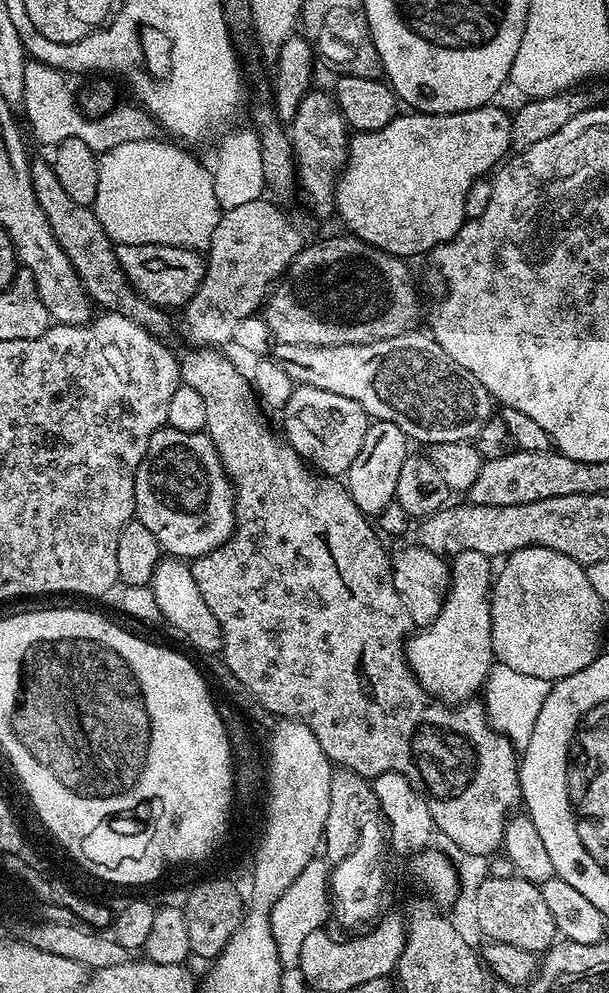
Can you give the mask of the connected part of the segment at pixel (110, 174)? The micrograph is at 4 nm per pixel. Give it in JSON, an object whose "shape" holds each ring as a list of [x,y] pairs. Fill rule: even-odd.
{"shape":[[[155,138],[144,141],[125,142],[120,146],[115,146],[109,152],[99,153],[100,169],[98,170],[98,194],[91,204],[91,209],[95,212],[98,222],[102,222],[102,230],[106,230],[108,237],[116,244],[165,244],[166,246],[178,246],[179,248],[194,248],[197,250],[207,249],[208,239],[214,234],[214,226],[218,226],[222,209],[215,198],[214,182],[212,180],[213,173],[203,168],[190,153],[187,147],[181,146],[176,142],[169,142],[164,138]]]}

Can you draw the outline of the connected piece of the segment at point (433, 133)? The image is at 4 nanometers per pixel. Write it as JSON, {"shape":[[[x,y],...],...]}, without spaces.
{"shape":[[[495,103],[486,104],[482,108],[466,110],[465,112],[455,112],[454,114],[430,114],[429,112],[409,111],[409,116],[398,114],[382,130],[373,132],[356,132],[348,142],[348,163],[345,164],[340,179],[336,181],[336,212],[344,219],[344,224],[351,235],[356,236],[362,242],[374,246],[378,250],[386,250],[390,254],[401,258],[416,256],[419,252],[431,253],[433,248],[444,244],[447,240],[452,240],[458,234],[460,227],[464,225],[466,213],[464,207],[468,204],[468,195],[472,192],[476,180],[480,180],[484,175],[487,177],[509,155],[512,148],[510,130],[512,129],[511,115],[502,109],[496,108]]]}

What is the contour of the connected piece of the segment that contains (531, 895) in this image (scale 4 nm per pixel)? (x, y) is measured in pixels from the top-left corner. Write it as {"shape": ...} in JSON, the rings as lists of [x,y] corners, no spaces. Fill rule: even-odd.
{"shape":[[[515,874],[506,878],[489,875],[478,888],[475,904],[481,934],[491,943],[507,942],[509,946],[518,946],[522,950],[530,950],[537,954],[547,952],[557,943],[554,914],[550,914],[546,900],[540,893],[539,884],[532,884]]]}

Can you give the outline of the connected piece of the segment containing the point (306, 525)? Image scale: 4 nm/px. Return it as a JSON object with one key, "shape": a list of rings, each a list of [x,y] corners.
{"shape":[[[196,346],[188,352],[185,356],[179,357],[180,362],[180,378],[183,384],[190,386],[194,390],[198,390],[198,394],[202,394],[202,403],[206,405],[206,431],[209,438],[214,442],[214,446],[218,450],[218,458],[222,462],[224,467],[224,473],[228,476],[228,479],[232,482],[234,489],[234,495],[236,497],[236,527],[232,529],[232,537],[226,541],[222,546],[218,546],[214,550],[210,550],[210,554],[205,556],[195,557],[191,561],[190,567],[192,570],[192,577],[194,582],[198,586],[198,594],[202,594],[202,602],[206,602],[206,606],[210,606],[210,614],[214,614],[214,618],[218,622],[220,627],[220,638],[222,641],[222,657],[224,656],[224,664],[232,671],[232,676],[265,708],[268,712],[273,712],[276,718],[287,718],[290,720],[301,720],[303,724],[309,728],[314,734],[314,738],[318,738],[318,746],[322,746],[322,750],[328,756],[328,759],[332,761],[333,765],[339,766],[341,769],[349,772],[357,772],[358,775],[365,778],[375,778],[378,775],[386,774],[387,772],[397,772],[404,778],[406,782],[413,787],[414,791],[421,796],[426,802],[426,806],[429,807],[430,814],[432,815],[432,822],[437,833],[440,832],[449,840],[452,844],[457,844],[456,848],[461,852],[469,852],[470,854],[478,854],[485,857],[491,857],[493,854],[501,851],[504,843],[504,831],[506,830],[506,822],[509,816],[513,815],[514,809],[512,808],[515,804],[521,803],[522,797],[520,794],[520,769],[518,767],[518,752],[513,747],[512,742],[507,739],[502,733],[498,733],[489,724],[488,713],[485,712],[485,706],[479,699],[473,698],[467,702],[461,702],[455,706],[449,706],[431,696],[425,692],[423,686],[416,680],[412,674],[412,668],[408,664],[408,657],[406,655],[406,641],[409,639],[410,633],[413,631],[414,625],[410,614],[406,614],[406,606],[402,606],[402,598],[398,598],[398,590],[394,590],[394,578],[392,577],[392,562],[390,559],[389,549],[384,549],[380,545],[381,537],[378,535],[377,529],[370,523],[369,517],[365,516],[363,512],[358,510],[358,506],[354,506],[354,502],[350,498],[347,487],[337,477],[326,476],[315,470],[302,459],[294,449],[289,446],[279,435],[276,436],[271,432],[270,429],[264,425],[264,420],[260,416],[256,416],[255,404],[258,404],[257,397],[254,395],[253,385],[250,383],[249,377],[244,376],[223,356],[223,351],[217,350],[212,346]]]}

